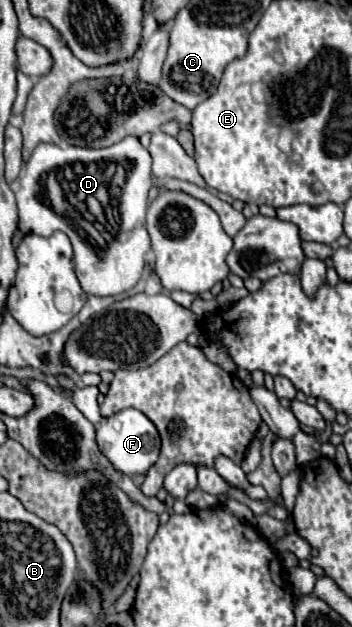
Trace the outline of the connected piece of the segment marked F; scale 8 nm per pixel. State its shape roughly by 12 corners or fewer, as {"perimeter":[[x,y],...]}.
{"perimeter":[[138,409],[104,417],[100,451],[126,475],[144,475],[160,433]]}

